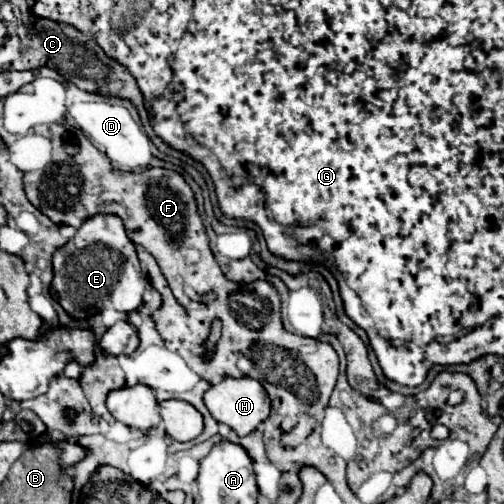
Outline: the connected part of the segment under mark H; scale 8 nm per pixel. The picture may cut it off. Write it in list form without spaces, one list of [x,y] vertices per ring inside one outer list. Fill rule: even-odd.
[[[226,376],[220,384],[214,384],[214,386],[210,386],[206,390],[204,402],[206,402],[210,414],[214,416],[214,420],[218,420],[220,424],[230,426],[240,436],[246,436],[252,430],[256,430],[256,426],[260,422],[264,422],[268,418],[268,414],[270,414],[268,392],[262,388],[262,384],[258,380],[254,380],[250,376],[240,376],[240,378]]]

